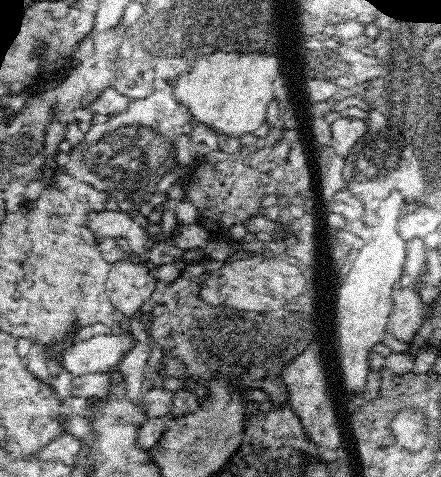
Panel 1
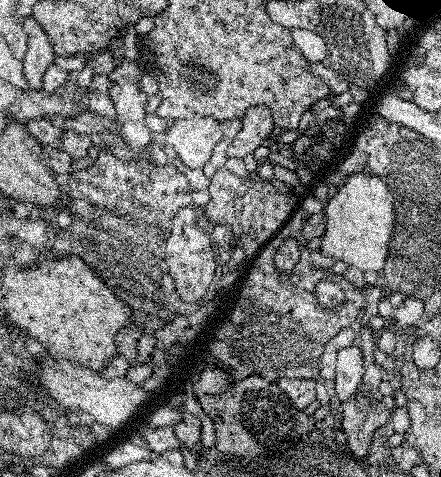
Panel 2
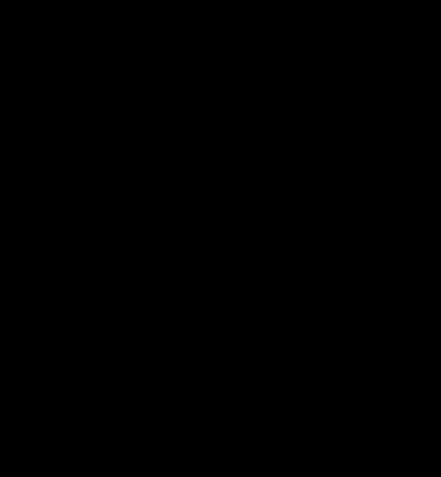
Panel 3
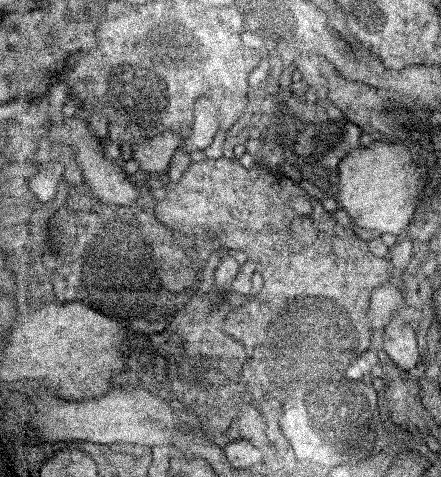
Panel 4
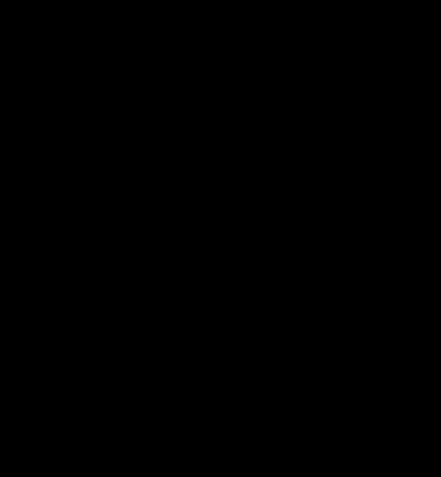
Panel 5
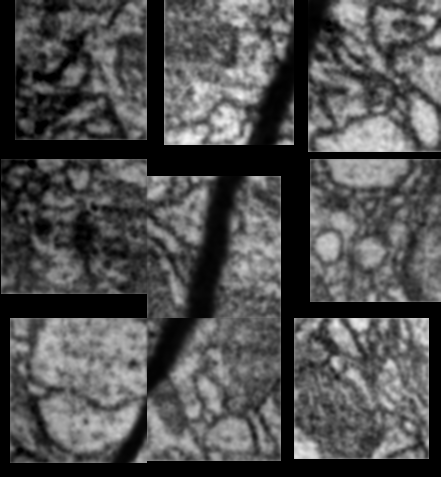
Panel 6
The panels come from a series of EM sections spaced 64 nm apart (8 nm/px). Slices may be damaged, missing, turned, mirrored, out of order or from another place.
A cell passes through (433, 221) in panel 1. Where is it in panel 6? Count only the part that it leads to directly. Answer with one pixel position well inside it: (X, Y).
(212, 398)

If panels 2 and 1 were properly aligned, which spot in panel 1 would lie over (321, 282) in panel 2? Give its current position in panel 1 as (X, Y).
(284, 121)

